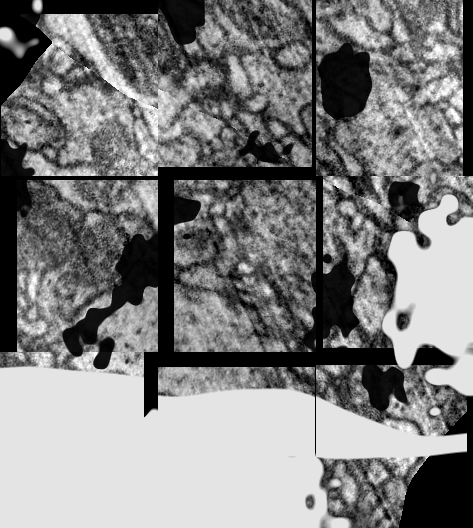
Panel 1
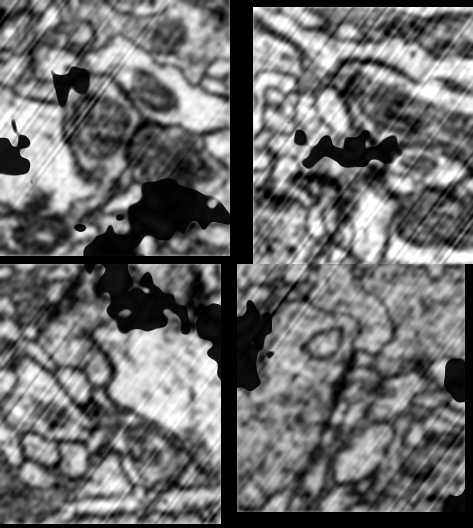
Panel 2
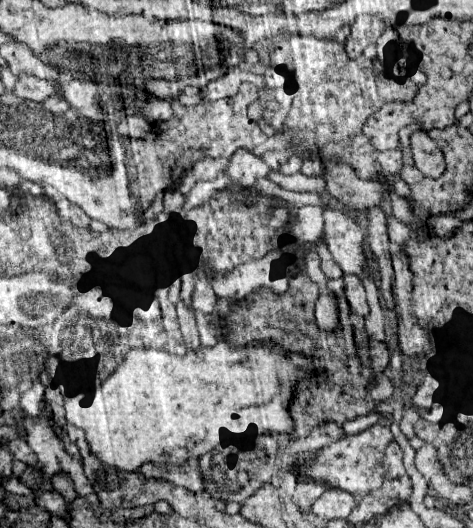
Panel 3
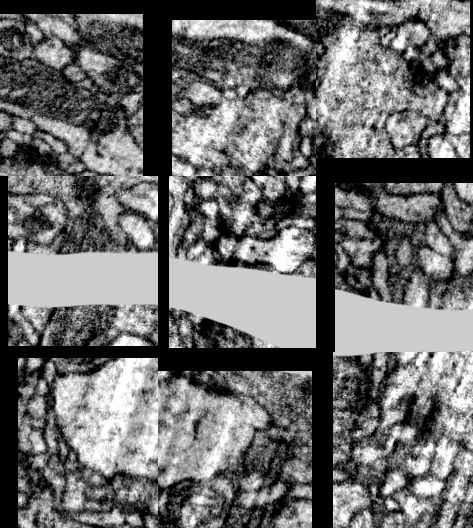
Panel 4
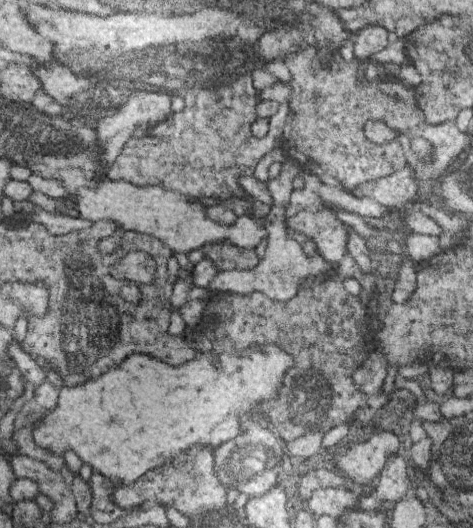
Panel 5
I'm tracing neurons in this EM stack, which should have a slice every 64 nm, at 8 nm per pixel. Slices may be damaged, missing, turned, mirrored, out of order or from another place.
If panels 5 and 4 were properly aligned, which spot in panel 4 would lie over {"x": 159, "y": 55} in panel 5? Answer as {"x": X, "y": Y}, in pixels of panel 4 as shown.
{"x": 220, "y": 50}

